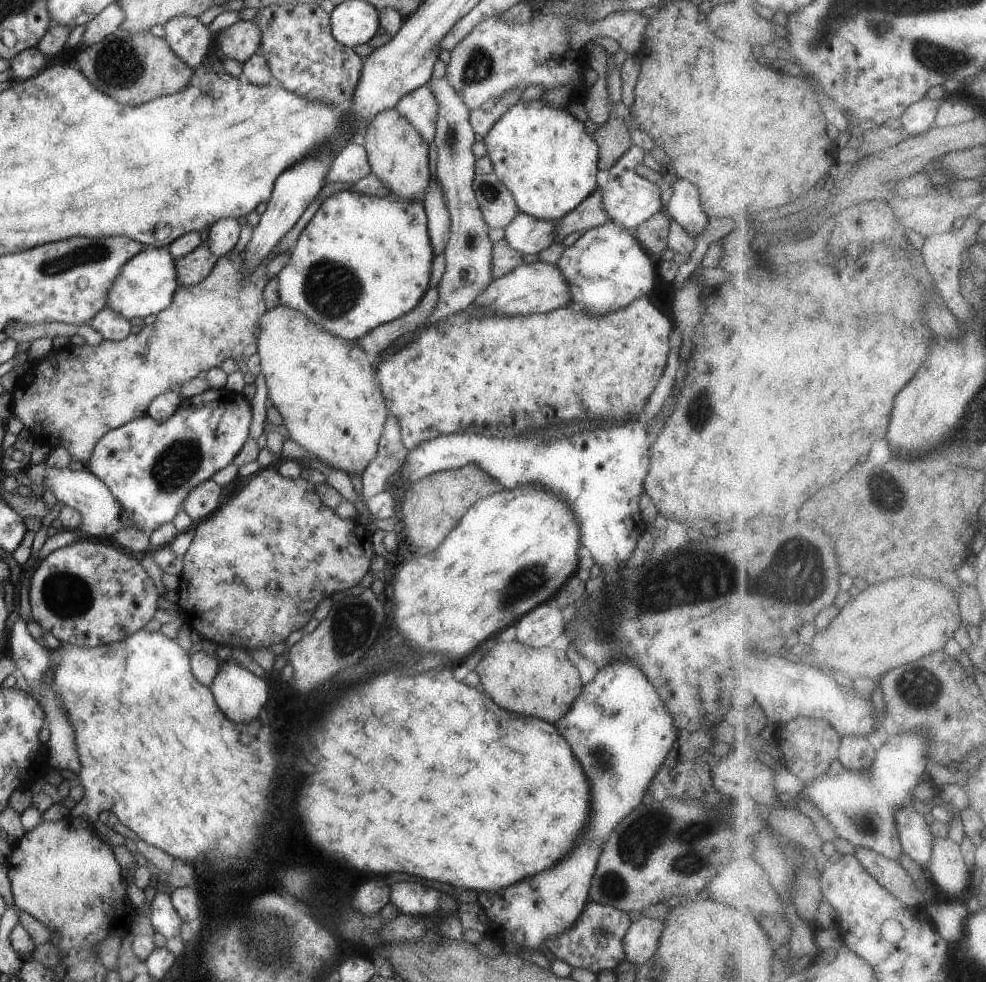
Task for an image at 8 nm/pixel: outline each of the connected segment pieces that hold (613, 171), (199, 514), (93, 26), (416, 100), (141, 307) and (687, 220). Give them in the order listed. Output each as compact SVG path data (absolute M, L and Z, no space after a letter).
M632 145L628 152L621 156L616 164L601 174L600 188L603 192L603 203L610 220L618 226L634 232L640 224L662 212L663 202L660 199L660 188L657 184L642 178L635 168L643 162L647 152L637 145Z
M211 478L197 484L182 502L181 510L196 523L210 516L222 502L222 488Z
M118 1L109 4L98 16L87 22L88 26L86 26L81 43L88 46L100 42L118 29L124 19L125 12L122 5Z
M428 83L403 96L395 107L414 125L428 144L433 142L439 106Z
M154 247L152 250L142 249L122 267L115 278L107 296L106 308L126 317L146 318L150 314L158 314L170 306L179 280L176 270L176 259L167 247Z
M678 179L673 184L673 192L667 202L668 217L672 217L687 230L687 234L696 238L709 224L699 199L699 190L689 180Z

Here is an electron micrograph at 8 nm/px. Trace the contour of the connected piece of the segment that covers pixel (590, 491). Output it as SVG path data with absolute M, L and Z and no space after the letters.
M641 419L630 421L624 425L614 425L610 428L600 428L585 433L576 433L571 437L542 441L540 438L476 436L474 433L450 433L440 435L432 440L420 443L408 451L405 463L399 468L404 480L413 482L422 480L429 474L460 468L468 463L477 464L486 471L497 483L506 489L516 487L544 487L552 491L567 507L571 508L581 530L581 544L592 554L592 560L598 564L603 573L606 589L616 586L625 576L624 570L630 570L627 565L635 551L638 537L647 526L640 515L640 496L642 496L643 478L650 468L650 445L647 430Z

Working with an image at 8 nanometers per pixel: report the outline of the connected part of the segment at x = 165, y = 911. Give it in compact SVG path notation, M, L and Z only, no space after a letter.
M157 891L151 903L152 914L149 919L155 932L160 932L167 939L180 934L180 926L183 920L173 907L171 896L168 893Z

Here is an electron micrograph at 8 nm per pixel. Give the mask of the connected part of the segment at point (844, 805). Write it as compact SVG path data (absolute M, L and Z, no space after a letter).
M928 728L907 733L895 732L887 743L880 743L873 764L866 771L861 773L845 767L844 771L836 776L824 773L821 777L806 782L805 789L802 789L800 795L805 795L817 806L841 838L856 847L869 848L888 858L902 860L906 852L897 823L897 812L910 801L914 802L913 790L924 780L922 776L933 760L931 754L933 737L929 736L930 731L931 729Z

